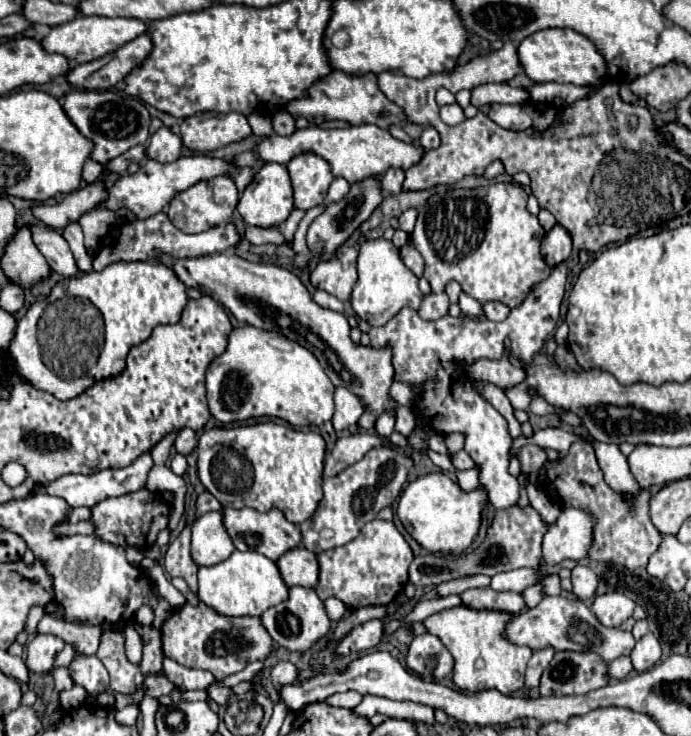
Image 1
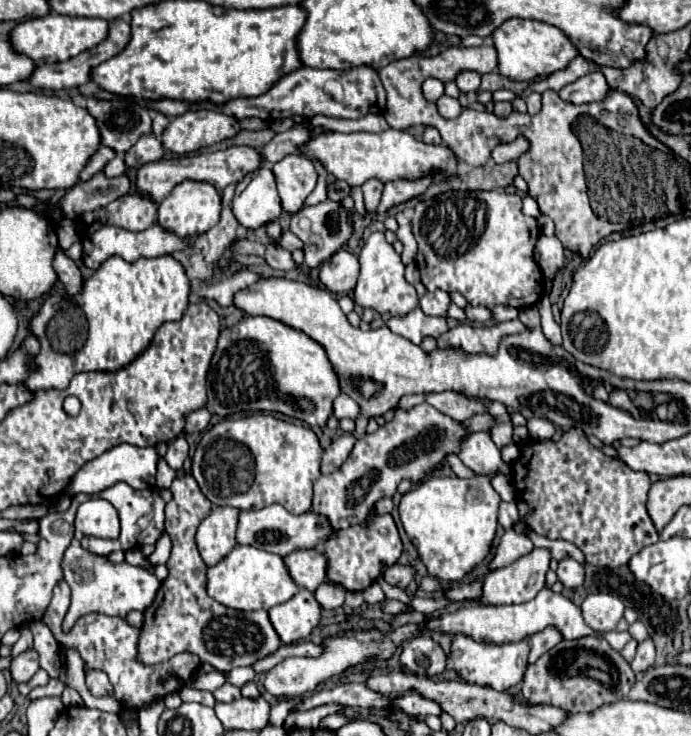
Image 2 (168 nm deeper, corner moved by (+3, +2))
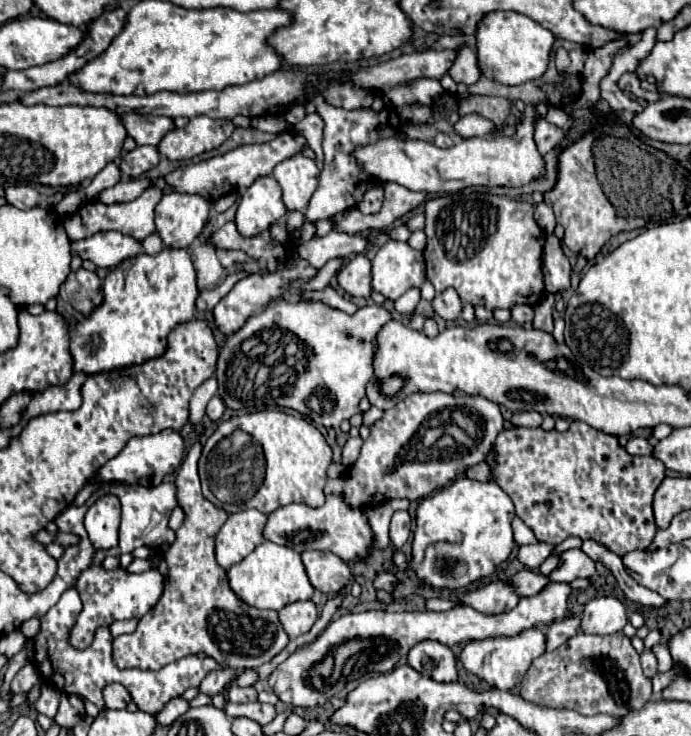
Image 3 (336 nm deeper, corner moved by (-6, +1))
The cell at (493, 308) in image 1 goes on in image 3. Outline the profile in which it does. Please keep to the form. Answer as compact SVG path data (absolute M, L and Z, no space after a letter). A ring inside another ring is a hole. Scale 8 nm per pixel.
M515 305L511 309L511 321L515 321L517 325L529 325L533 321L533 309L529 305Z

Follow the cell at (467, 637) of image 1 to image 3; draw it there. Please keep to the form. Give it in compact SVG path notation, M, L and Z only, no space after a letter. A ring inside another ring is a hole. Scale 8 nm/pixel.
M537 627L521 631L519 635L507 637L507 639L483 639L483 641L471 641L461 653L461 663L465 669L483 681L487 681L491 687L501 689L501 691L511 691L515 689L527 669L531 667L533 659L545 653L545 633Z

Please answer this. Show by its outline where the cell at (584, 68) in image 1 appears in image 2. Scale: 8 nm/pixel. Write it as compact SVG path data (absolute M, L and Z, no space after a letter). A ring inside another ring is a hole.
M512 18L504 22L492 34L492 38L498 50L498 70L510 80L530 82L538 76L550 76L558 70L564 70L578 56L578 50L574 50L574 44L570 42L570 38L566 38L566 34L562 34L562 30L538 20Z

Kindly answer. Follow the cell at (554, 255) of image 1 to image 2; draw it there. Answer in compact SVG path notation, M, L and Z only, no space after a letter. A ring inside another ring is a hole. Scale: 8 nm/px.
M540 236L536 242L534 258L544 272L546 278L554 278L554 274L562 268L564 264L564 248L556 236Z

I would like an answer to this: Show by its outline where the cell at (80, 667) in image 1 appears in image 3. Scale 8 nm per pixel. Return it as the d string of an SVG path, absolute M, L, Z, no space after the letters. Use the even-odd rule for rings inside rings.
M121 683L107 685L103 695L105 695L105 707L109 707L109 709L125 709L127 703L131 701L129 691Z

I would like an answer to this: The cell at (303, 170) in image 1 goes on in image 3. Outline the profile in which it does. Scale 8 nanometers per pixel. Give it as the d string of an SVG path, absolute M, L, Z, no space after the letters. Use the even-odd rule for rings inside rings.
M293 155L281 161L273 177L283 189L283 203L289 211L305 211L307 203L319 183L319 167L305 155Z

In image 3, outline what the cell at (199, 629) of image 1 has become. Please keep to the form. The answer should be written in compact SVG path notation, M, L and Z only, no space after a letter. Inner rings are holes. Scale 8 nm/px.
M199 445L191 447L177 473L177 479L175 479L177 501L183 507L183 511L187 513L187 517L185 517L183 525L175 531L175 543L171 543L171 547L165 549L165 561L169 565L169 575L165 577L163 595L157 601L157 605L145 617L139 619L137 629L133 633L119 635L113 639L113 663L119 669L137 667L137 669L157 671L157 669L165 667L167 663L173 663L175 659L181 659L187 655L197 655L197 653L205 653L205 655L213 657L223 667L257 669L263 663L271 661L289 643L289 637L277 619L277 611L263 611L263 609L255 609L255 607L243 603L231 591L227 571L223 567L219 567L219 563L215 561L215 535L223 527L223 523L227 521L229 515L223 509L217 509L213 503L209 503L201 495L201 485L199 485L199 475L197 475L199 455L201 455Z

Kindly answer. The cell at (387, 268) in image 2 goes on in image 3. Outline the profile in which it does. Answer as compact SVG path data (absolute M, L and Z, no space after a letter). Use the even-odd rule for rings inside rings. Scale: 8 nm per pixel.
M389 239L373 259L373 291L397 301L405 291L425 283L423 253L409 243Z

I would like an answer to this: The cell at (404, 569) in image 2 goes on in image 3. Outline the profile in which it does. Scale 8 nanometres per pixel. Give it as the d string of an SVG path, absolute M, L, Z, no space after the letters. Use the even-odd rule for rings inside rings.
M379 573L375 579L373 579L373 587L375 589L383 589L383 591L393 591L397 585L397 579L393 573Z

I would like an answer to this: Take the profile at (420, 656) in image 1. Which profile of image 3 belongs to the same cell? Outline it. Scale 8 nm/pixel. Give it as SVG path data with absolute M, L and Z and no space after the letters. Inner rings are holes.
M421 641L409 651L409 665L439 681L439 683L451 683L457 681L457 661L453 651L439 643L439 641Z

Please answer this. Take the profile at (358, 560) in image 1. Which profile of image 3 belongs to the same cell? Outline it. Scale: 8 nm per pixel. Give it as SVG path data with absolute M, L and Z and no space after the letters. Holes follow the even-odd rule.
M395 511L395 515L391 517L391 527L389 527L389 537L393 547L401 547L411 533L411 517L407 511Z

